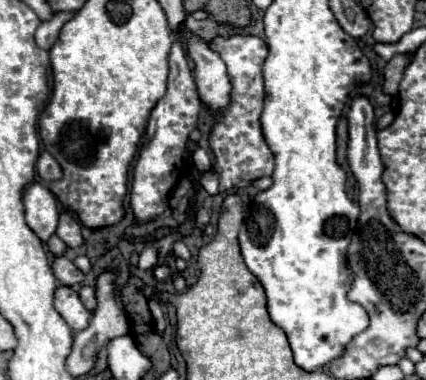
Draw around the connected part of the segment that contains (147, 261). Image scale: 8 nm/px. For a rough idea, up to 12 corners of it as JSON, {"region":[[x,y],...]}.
{"region":[[146,248],[140,254],[138,268],[148,270],[156,264],[156,250]]}

